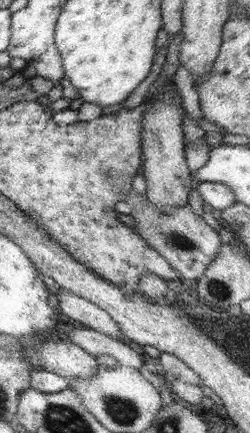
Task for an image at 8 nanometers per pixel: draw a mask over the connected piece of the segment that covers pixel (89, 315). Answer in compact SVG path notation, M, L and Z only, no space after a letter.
M60 288L60 291L57 293L52 292L52 295L56 295L59 301L60 311L64 313L68 320L68 324L77 324L80 326L86 325L86 327L90 327L90 329L103 333L112 339L126 341L126 338L122 335L120 328L118 328L118 324L114 321L114 318L110 317L110 315L108 315L108 313L103 309L100 309L100 307L94 304L94 302L78 297L71 291L63 288Z

